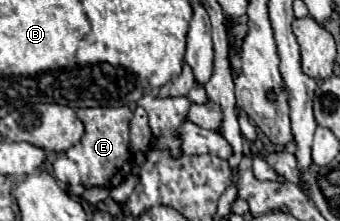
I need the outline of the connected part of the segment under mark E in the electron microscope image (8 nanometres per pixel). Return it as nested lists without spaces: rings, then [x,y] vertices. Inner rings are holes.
[[[93,107],[93,109],[79,109],[77,117],[85,125],[83,139],[67,149],[65,153],[59,153],[59,157],[53,163],[55,177],[61,183],[81,183],[85,187],[117,187],[131,171],[131,151],[129,151],[129,121],[133,117],[129,107]]]

